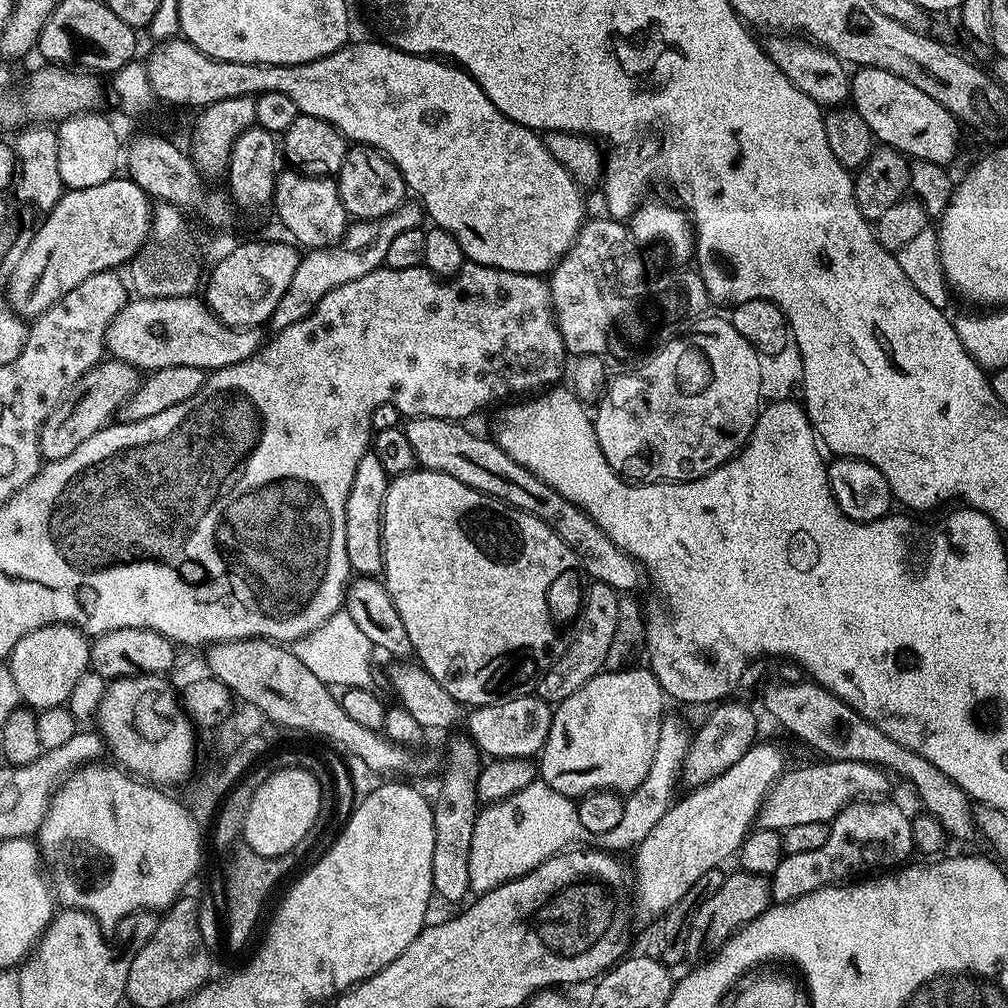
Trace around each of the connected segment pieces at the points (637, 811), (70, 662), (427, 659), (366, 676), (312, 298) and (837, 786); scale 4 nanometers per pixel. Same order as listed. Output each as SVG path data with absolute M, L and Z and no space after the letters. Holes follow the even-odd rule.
M676 714L665 715L668 724L662 722L658 730L658 750L654 750L654 762L650 762L650 774L642 778L642 782L635 792L627 793L624 809L622 810L622 822L614 826L614 830L603 832L594 837L595 847L607 850L613 854L621 854L629 848L635 849L658 822L662 822L662 814L666 814L674 803L677 795L676 783L682 780L685 760L691 750L694 732L688 729L688 724L682 717ZM673 795L673 796L672 796Z
M51 624L26 634L14 646L6 665L12 672L16 692L29 709L43 710L67 705L71 690L89 671L89 637L71 624Z
M411 470L400 475L393 475L388 485L388 493L384 498L383 516L384 570L382 573L382 583L384 587L388 589L390 598L398 610L398 618L402 618L402 626L406 626L406 634L410 638L412 651L420 667L428 671L438 682L438 686L442 686L442 690L446 690L446 694L450 694L450 698L454 698L457 704L461 706L472 704L471 707L473 709L484 708L488 704L501 704L504 700L513 700L522 695L521 689L516 687L518 687L519 684L527 682L528 672L532 674L537 671L536 660L540 660L540 656L544 656L544 648L548 648L548 640L558 640L558 637L552 632L552 624L548 624L548 612L544 612L544 588L548 588L548 580L552 580L552 576L556 576L556 573L560 572L561 569L566 569L569 565L572 565L572 561L578 557L577 553L573 552L566 542L562 542L560 535L558 535L549 524L544 523L543 520L539 520L537 516L531 516L531 514L523 512L520 508L512 508L510 505L502 503L501 500L496 500L494 497L488 496L485 492L479 492L470 486L466 486L462 482L458 482L458 478L450 478L450 474L442 474L441 472Z
M346 610L332 615L320 628L293 641L290 651L319 681L332 688L369 688L373 685L370 662L374 649L366 634Z
M405 202L397 211L380 220L363 223L349 223L342 239L333 244L331 248L314 248L305 251L298 262L298 270L294 270L294 278L290 278L290 286L286 286L286 294L282 294L278 306L274 310L270 321L273 329L279 330L286 326L294 326L294 322L302 322L338 286L346 286L346 282L354 282L354 278L362 278L362 274L370 274L378 266L384 264L386 253L390 251L390 245L394 243L397 234L402 230L421 227L422 208L419 203Z
M827 759L820 763L798 768L776 782L760 811L759 827L783 830L790 826L803 826L806 822L828 824L853 801L880 798L887 793L884 791L888 788L889 773L872 764Z

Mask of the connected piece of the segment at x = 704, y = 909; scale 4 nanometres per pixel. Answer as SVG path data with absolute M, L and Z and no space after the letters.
M736 870L733 876L725 875L721 889L710 894L710 898L700 901L687 927L688 956L704 958L715 953L739 928L745 928L747 924L754 922L754 918L762 915L772 903L772 889L765 877L743 870Z

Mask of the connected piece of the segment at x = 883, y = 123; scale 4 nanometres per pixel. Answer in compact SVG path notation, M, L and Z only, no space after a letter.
M860 68L850 76L850 100L854 111L870 126L873 137L883 147L893 148L903 156L943 166L950 165L960 148L961 125L930 94L910 86L906 78L877 68Z

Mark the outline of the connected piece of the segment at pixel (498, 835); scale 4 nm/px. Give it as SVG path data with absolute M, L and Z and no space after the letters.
M543 782L524 784L510 798L497 804L489 804L476 817L474 838L470 842L470 889L473 893L483 894L494 890L500 884L516 880L533 872L542 862L565 851L579 836L585 835L582 822L579 821L577 801L570 796L558 794L550 785Z

